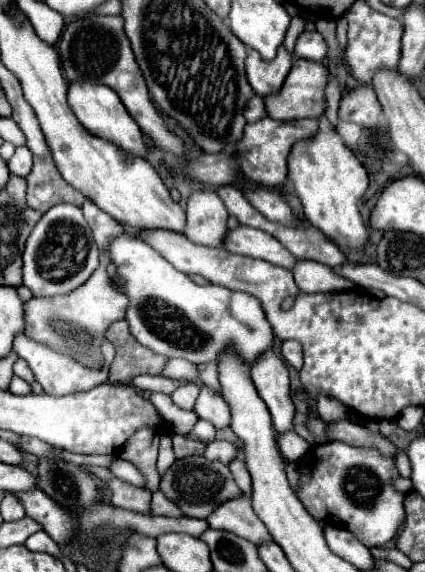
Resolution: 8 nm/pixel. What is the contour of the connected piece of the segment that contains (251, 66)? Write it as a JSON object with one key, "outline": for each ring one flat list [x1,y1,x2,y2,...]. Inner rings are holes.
{"outline":[[283,46,273,62,265,62,255,50,249,50,245,60,245,74,253,92,261,98,277,94,277,90,281,90,283,86,285,76,291,70,291,62,293,58]]}

